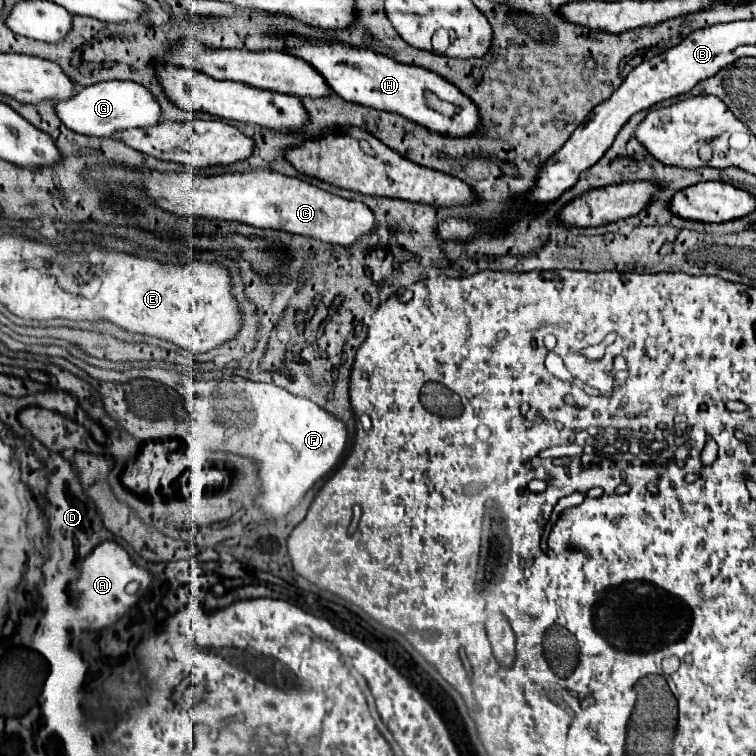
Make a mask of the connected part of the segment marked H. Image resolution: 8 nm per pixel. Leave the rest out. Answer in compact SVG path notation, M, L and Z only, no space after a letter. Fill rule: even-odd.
M293 36L287 38L287 52L307 60L313 68L317 68L325 76L327 84L347 102L399 114L445 138L463 138L463 136L479 134L485 128L481 122L479 108L473 104L473 100L469 100L469 96L465 96L457 86L453 86L449 80L443 80L431 70L401 64L383 54L363 50L363 48L349 48L337 42L303 42ZM425 90L433 92L439 100L459 106L461 110L453 118L443 116L441 112L427 106Z

